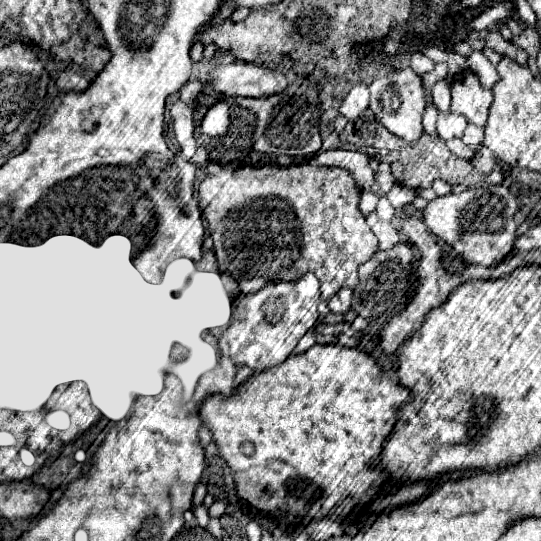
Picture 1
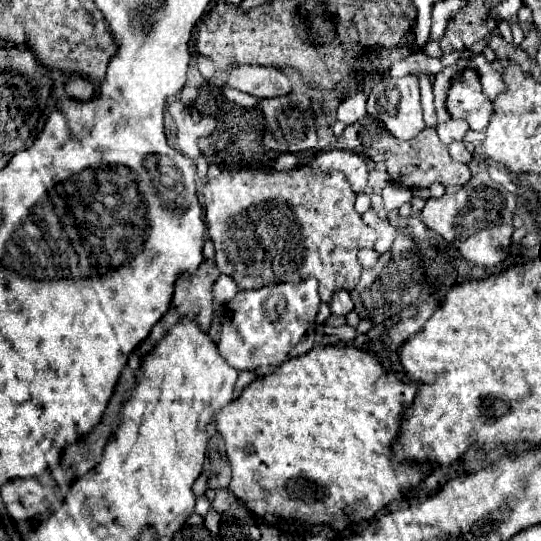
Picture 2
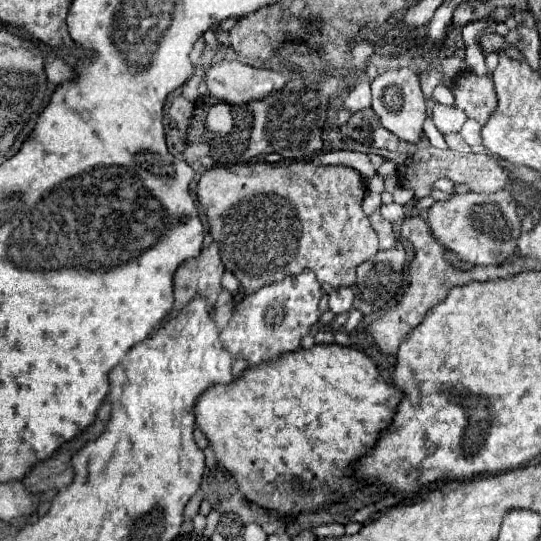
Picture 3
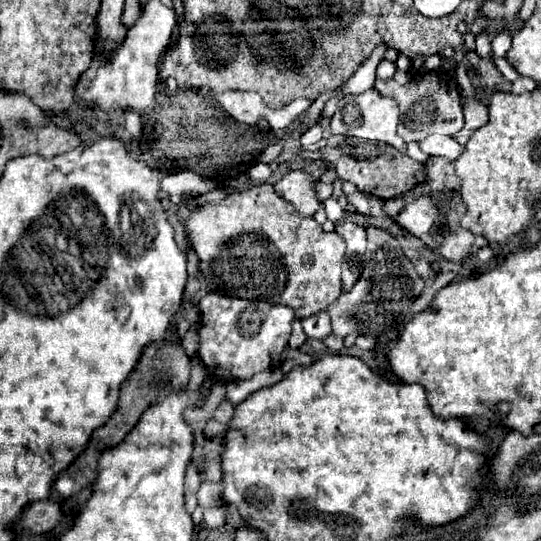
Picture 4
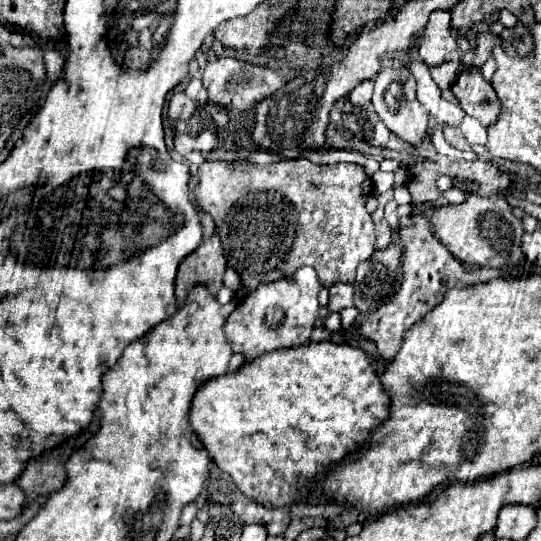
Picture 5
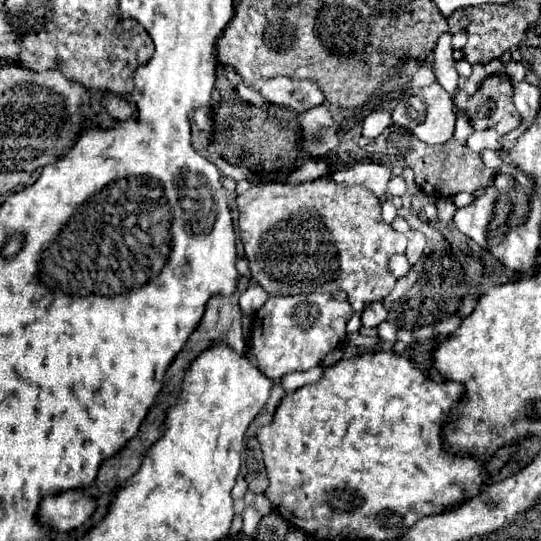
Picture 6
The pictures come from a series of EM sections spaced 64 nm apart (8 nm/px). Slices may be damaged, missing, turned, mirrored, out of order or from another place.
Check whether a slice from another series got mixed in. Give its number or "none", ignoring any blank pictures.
none

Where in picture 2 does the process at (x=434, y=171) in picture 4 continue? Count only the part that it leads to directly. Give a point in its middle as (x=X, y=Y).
(x=457, y=149)

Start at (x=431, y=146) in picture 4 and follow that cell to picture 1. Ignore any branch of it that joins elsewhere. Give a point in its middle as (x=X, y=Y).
(x=450, y=125)

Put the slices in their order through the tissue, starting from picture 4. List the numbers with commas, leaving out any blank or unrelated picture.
4, 6, 2, 1, 3, 5

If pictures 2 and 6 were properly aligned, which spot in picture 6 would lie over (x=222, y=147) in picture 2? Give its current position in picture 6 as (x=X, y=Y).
(x=251, y=157)

